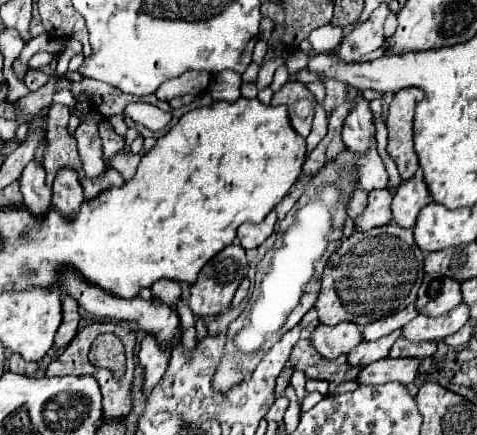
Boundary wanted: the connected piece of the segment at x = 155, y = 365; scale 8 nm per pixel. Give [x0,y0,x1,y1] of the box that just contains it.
[139,334,169,394]

